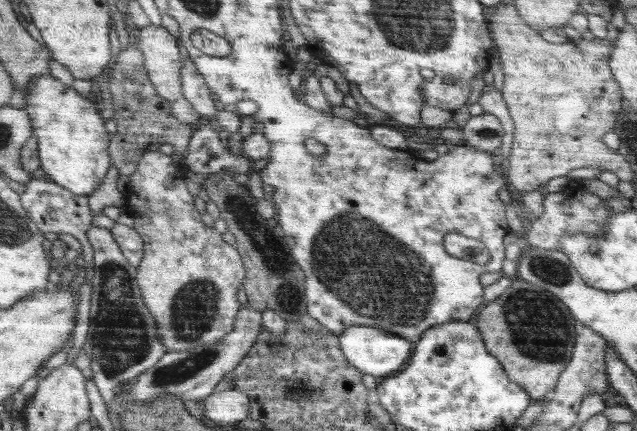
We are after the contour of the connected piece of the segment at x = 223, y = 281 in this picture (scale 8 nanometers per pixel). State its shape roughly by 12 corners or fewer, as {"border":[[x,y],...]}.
{"border":[[146,153],[125,198],[166,351],[218,344],[246,266],[206,224],[178,156]]}

